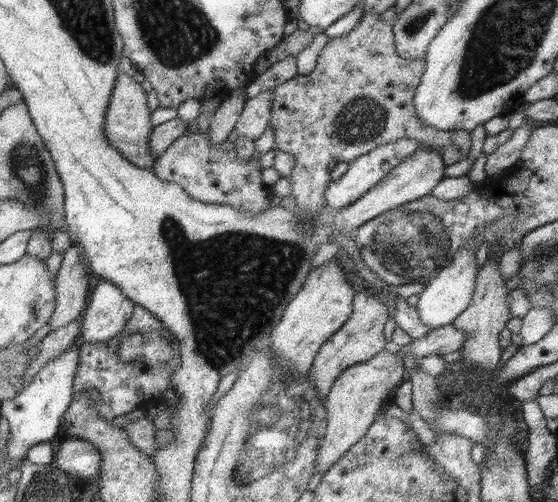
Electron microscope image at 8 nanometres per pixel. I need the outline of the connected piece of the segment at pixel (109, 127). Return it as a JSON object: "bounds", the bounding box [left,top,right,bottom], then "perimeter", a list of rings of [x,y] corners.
{"bounds":[102,71,156,169],"perimeter":[[[119,71],[107,103],[102,132],[104,132],[106,140],[110,142],[110,146],[114,146],[130,164],[134,164],[138,168],[152,169],[156,158],[152,158],[152,154],[150,154],[148,137],[154,126],[149,120],[151,111],[146,106],[146,96],[140,83]]]}

